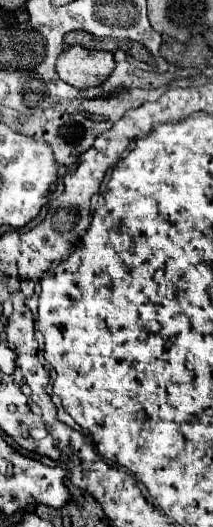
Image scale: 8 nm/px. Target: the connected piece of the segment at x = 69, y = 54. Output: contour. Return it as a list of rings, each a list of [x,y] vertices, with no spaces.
[[[72,46],[64,50],[56,62],[58,76],[74,88],[100,86],[114,70],[112,52],[88,50],[82,46]]]

